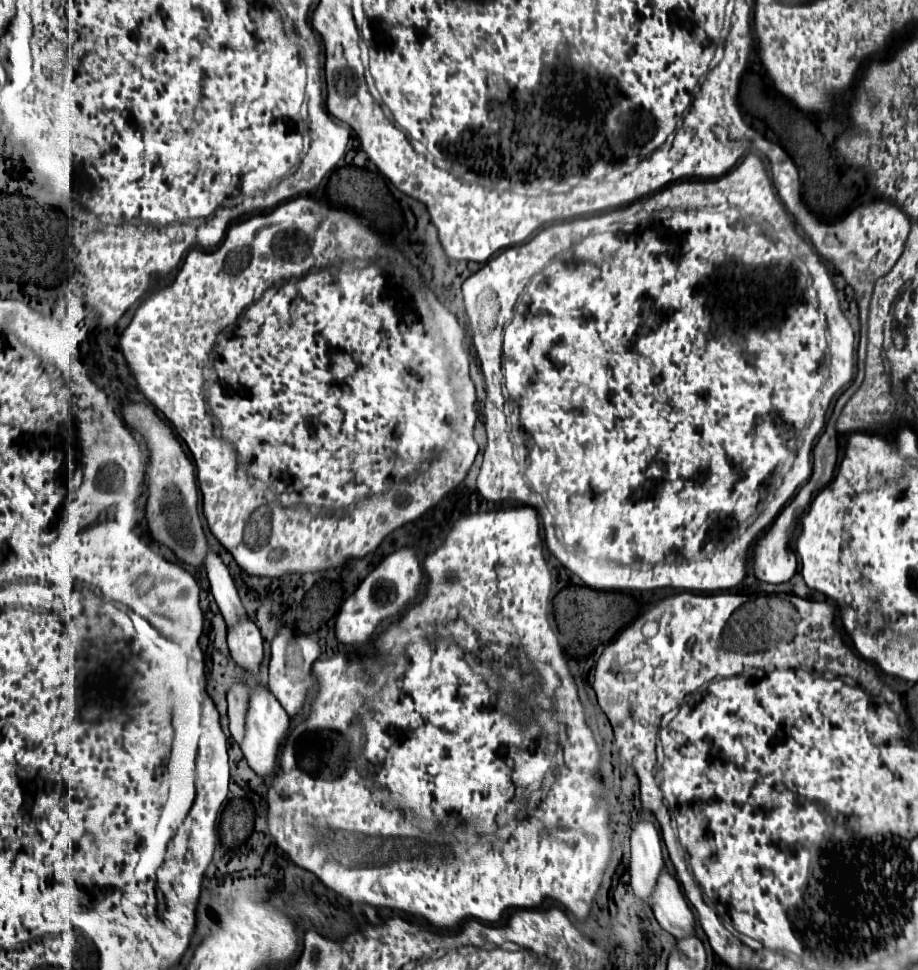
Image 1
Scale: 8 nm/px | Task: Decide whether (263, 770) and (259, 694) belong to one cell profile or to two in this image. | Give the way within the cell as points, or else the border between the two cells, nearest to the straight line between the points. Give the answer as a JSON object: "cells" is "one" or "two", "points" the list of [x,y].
{"cells":"one","points":[[264,762]]}

